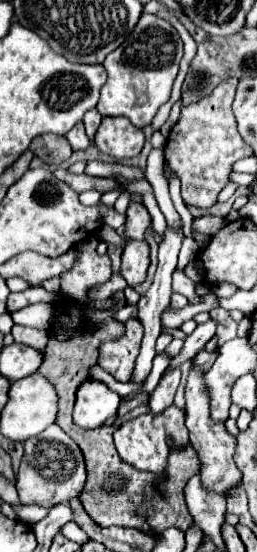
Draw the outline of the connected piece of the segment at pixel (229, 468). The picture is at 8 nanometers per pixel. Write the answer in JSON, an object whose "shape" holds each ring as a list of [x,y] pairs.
{"shape":[[[192,364],[188,382],[186,382],[186,426],[190,430],[190,444],[194,444],[200,460],[202,460],[202,484],[212,492],[226,494],[240,482],[240,470],[234,464],[234,450],[236,450],[236,436],[226,432],[224,422],[216,422],[210,416],[210,394],[204,384],[204,374],[196,364]]]}

